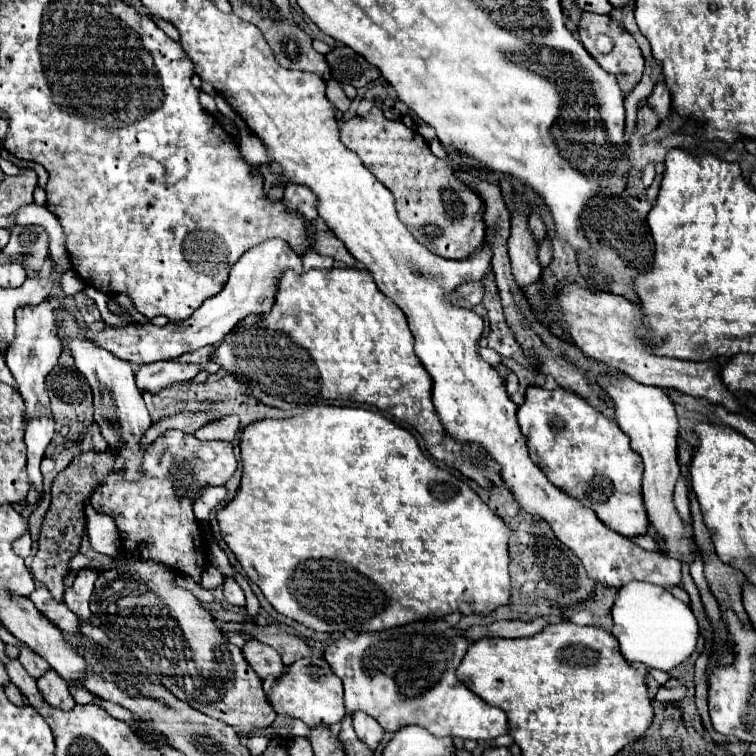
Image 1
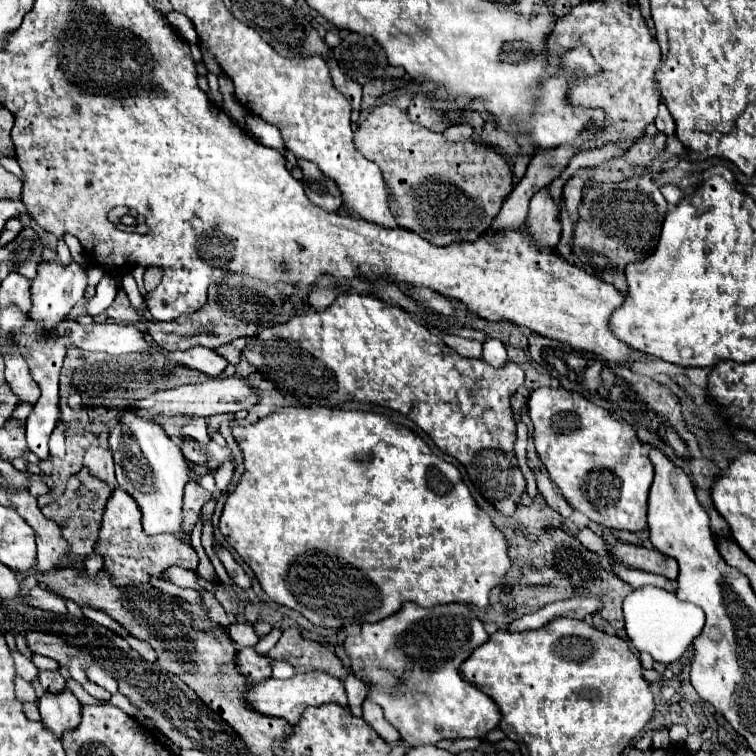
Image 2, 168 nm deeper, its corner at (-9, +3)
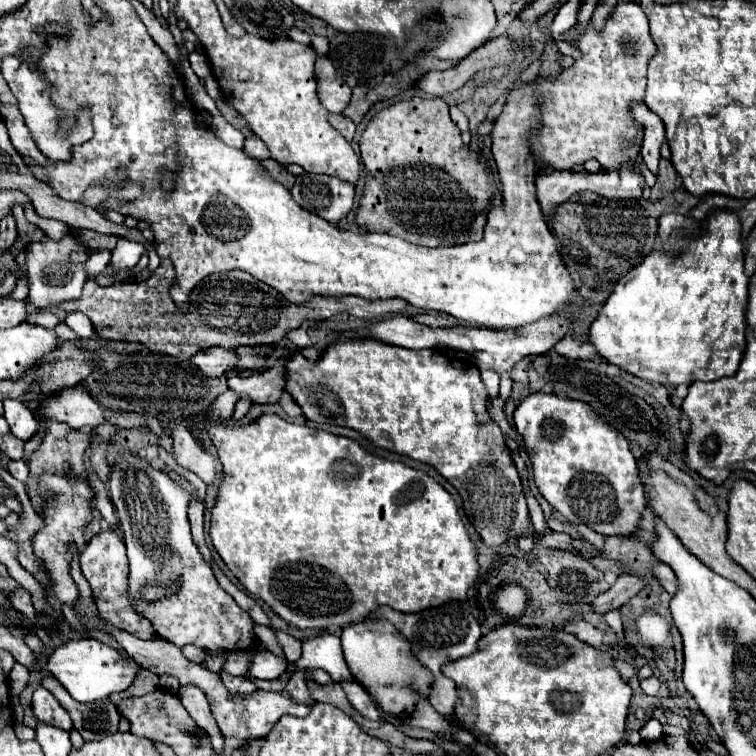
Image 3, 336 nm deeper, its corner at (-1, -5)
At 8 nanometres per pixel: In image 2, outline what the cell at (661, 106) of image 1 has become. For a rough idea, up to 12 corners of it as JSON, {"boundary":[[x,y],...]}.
{"boundary":[[660,102],[654,124],[664,134],[674,134],[674,118]]}

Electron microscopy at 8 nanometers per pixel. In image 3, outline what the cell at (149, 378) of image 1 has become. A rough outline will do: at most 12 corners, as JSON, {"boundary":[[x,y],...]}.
{"boundary":[[208,348],[190,358],[204,376],[234,370],[236,350]]}

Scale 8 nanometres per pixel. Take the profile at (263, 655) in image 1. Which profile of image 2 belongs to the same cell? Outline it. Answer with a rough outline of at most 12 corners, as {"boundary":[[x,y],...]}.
{"boundary":[[254,648],[236,656],[240,672],[252,682],[272,676],[272,658]]}

